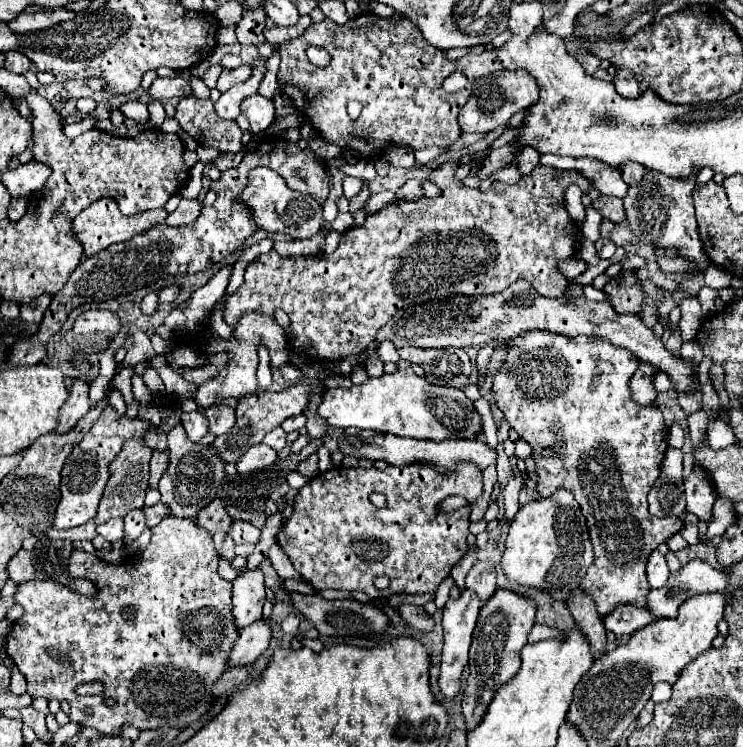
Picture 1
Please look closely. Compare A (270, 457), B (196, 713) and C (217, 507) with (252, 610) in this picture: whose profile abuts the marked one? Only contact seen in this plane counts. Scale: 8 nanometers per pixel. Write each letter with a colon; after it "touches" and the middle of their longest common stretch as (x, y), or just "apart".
A: apart
B: touches (232, 607)
C: apart

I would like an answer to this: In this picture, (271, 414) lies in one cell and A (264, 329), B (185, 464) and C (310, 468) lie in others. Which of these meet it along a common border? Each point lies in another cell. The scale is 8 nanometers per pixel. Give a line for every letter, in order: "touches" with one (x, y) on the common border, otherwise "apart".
A: touches (249, 394)
B: touches (218, 454)
C: apart

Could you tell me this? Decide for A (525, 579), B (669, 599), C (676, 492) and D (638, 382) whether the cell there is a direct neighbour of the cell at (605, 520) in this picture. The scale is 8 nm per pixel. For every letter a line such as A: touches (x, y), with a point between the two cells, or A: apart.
A: touches (585, 521)
B: touches (647, 598)
C: touches (648, 503)
D: touches (629, 392)

